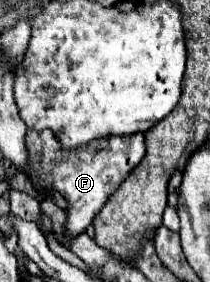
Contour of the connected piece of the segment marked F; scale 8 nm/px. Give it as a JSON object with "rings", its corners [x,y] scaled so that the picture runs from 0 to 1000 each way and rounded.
{"rings":[[[133,465],[124,486],[124,528],[143,550],[152,621],[229,621],[229,649],[200,649],[200,663],[238,656],[248,670],[276,670],[324,734],[314,748],[314,805],[305,840],[352,848],[381,826],[410,819],[410,805],[438,791],[448,762],[476,748],[476,734],[505,720],[514,691],[562,663],[562,649],[590,642],[590,628],[648,592],[648,578],[686,557],[686,479],[514,479],[486,493],[429,500],[410,521],[352,528],[352,535],[295,535],[276,521],[276,500],[238,465]]]}

